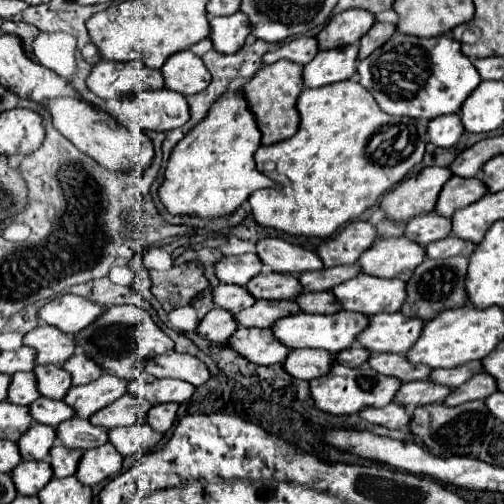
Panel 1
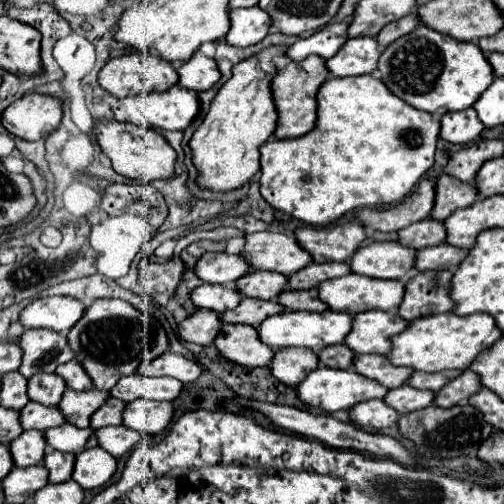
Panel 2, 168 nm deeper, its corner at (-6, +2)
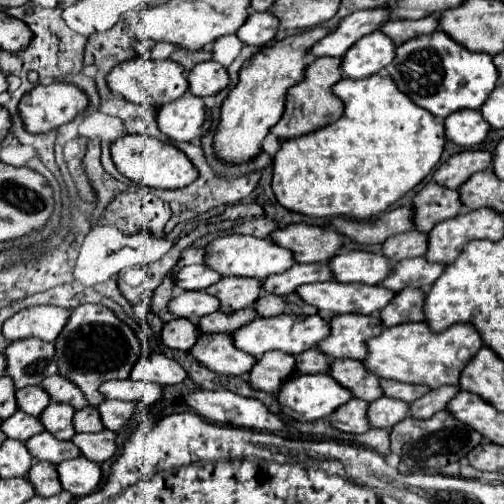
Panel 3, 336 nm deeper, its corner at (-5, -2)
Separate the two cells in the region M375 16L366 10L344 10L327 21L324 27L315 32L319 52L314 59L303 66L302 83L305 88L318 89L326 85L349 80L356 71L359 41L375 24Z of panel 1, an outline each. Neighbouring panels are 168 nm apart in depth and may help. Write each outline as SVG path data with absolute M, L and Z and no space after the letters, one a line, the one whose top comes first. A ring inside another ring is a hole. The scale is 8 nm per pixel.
M344 10L327 21L324 27L315 32L319 51L342 48L359 43L360 38L375 24L375 16L366 10Z
M359 43L319 51L314 59L303 66L302 83L305 88L318 89L326 85L349 80L356 71Z

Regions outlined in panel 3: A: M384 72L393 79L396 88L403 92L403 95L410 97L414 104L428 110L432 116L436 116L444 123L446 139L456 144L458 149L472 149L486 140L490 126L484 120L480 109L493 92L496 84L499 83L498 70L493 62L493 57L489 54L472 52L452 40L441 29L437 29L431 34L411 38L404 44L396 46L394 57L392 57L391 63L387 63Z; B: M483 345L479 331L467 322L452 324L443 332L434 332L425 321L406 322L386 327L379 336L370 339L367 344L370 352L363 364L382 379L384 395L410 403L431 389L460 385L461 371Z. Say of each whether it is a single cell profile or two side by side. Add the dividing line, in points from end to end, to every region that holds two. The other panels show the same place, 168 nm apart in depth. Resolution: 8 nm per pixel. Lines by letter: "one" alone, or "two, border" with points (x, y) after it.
A: two, border (479, 109), (463, 108), (453, 111), (443, 122)
B: two, border (382, 379), (397, 379), (408, 383), (421, 383), (432, 388)

